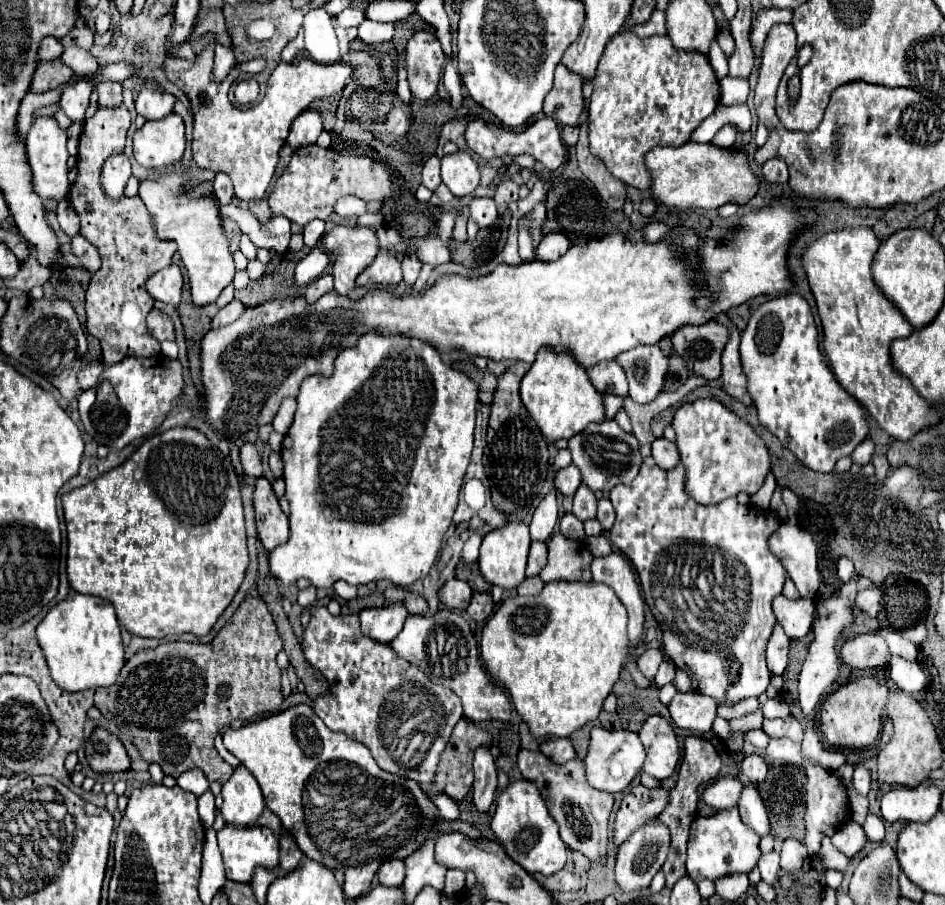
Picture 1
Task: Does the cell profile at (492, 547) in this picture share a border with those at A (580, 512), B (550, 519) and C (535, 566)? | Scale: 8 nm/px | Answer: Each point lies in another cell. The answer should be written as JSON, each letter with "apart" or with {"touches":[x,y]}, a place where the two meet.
{"A":"apart","B":{"touches":[529,532]},"C":{"touches":[526,559]}}

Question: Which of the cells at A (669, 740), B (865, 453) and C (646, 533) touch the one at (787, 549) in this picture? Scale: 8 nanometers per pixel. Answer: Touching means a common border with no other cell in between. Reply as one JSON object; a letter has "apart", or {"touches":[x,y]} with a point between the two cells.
{"A":"apart","B":"apart","C":{"touches":[774,553]}}

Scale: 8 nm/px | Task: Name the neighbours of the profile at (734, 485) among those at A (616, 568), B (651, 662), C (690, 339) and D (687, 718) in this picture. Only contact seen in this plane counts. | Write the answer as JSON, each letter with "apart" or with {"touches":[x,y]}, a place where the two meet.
{"A":"apart","B":"apart","C":"apart","D":"apart"}

